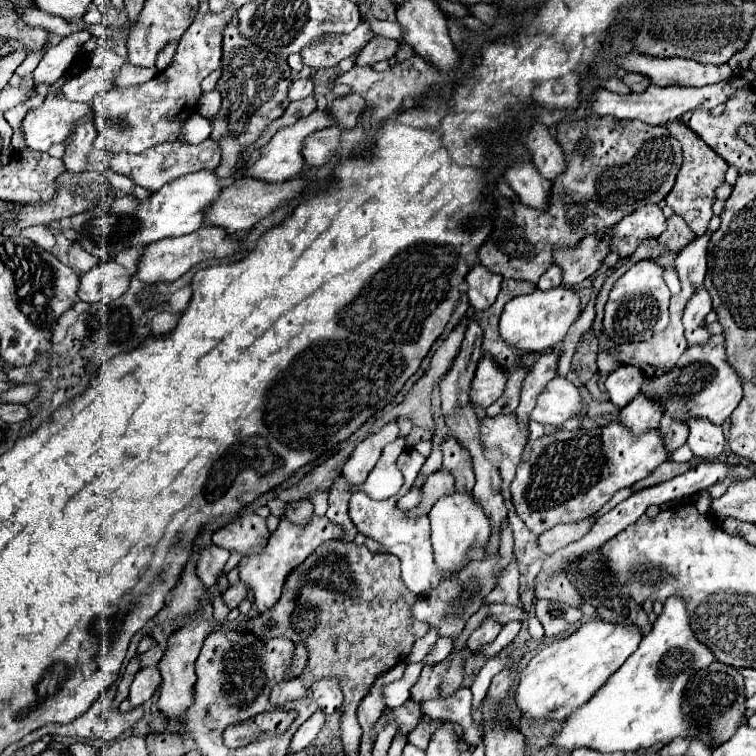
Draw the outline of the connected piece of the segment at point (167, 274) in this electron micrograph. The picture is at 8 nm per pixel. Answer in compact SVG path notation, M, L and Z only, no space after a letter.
M201 226L197 232L191 232L189 236L173 238L173 240L159 240L143 248L139 264L137 264L137 278L145 284L157 284L157 282L175 282L181 278L191 266L211 260L211 258L225 258L233 254L241 244L231 238L229 234L217 226Z

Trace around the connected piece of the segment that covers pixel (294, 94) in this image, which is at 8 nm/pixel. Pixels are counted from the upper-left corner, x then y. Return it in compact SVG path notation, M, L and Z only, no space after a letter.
M301 78L301 80L295 80L289 88L289 100L303 100L307 96L313 94L313 82L311 78Z

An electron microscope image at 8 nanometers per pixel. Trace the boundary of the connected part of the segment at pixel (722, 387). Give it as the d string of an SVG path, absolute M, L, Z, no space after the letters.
M711 336L711 340L703 346L689 346L677 360L675 368L661 376L645 378L639 394L657 402L663 412L677 422L687 424L693 418L703 418L717 426L721 426L733 414L743 398L739 376L725 358L723 336Z

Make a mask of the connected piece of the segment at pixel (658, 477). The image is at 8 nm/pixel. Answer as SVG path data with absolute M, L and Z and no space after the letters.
M667 460L667 462L659 464L659 466L655 468L655 472L651 472L647 478L639 480L639 482L637 482L635 486L631 486L631 488L633 488L633 492L637 492L637 490L649 488L649 486L661 484L661 482L665 482L665 480L671 480L673 476L677 476L677 474L683 474L683 472L687 472L687 470L689 470L689 464L677 464L677 462L671 462L671 460Z

